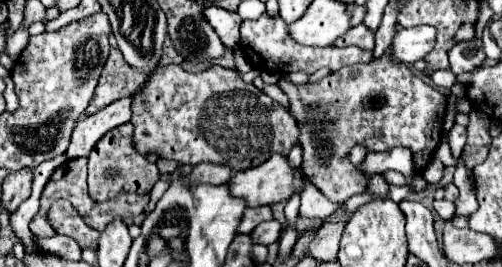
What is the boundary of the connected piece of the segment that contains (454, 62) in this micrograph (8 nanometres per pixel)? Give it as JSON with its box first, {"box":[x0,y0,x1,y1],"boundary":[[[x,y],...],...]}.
{"box":[450,37,486,75],"boundary":[[[474,37],[472,41],[460,41],[456,43],[450,53],[450,71],[454,75],[460,75],[460,73],[468,73],[468,71],[474,71],[476,67],[480,67],[486,59],[484,51],[482,51],[482,39],[480,37]]]}

